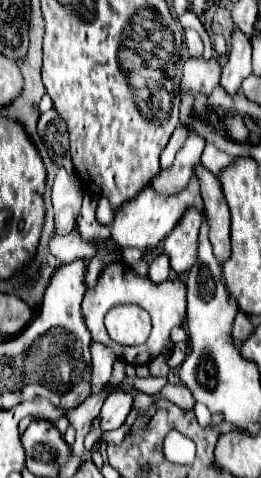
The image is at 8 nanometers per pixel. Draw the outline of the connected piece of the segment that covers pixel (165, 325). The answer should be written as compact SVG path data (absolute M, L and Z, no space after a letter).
M111 263L109 267L105 267L101 271L101 275L97 279L97 287L93 287L93 291L89 291L89 289L85 291L85 297L83 297L83 319L85 319L85 325L87 325L89 333L91 333L91 339L111 347L115 351L117 359L121 359L121 361L125 361L125 351L127 349L109 339L107 329L103 325L103 317L111 309L111 303L125 303L125 301L141 305L151 315L153 329L151 329L151 335L149 335L147 343L143 345L141 355L149 357L149 359L155 359L155 357L161 357L161 355L169 355L169 351L171 351L171 329L179 327L183 323L183 319L185 319L185 307L187 307L185 283L181 279L165 279L161 283L153 283L147 277L139 277L127 263Z

